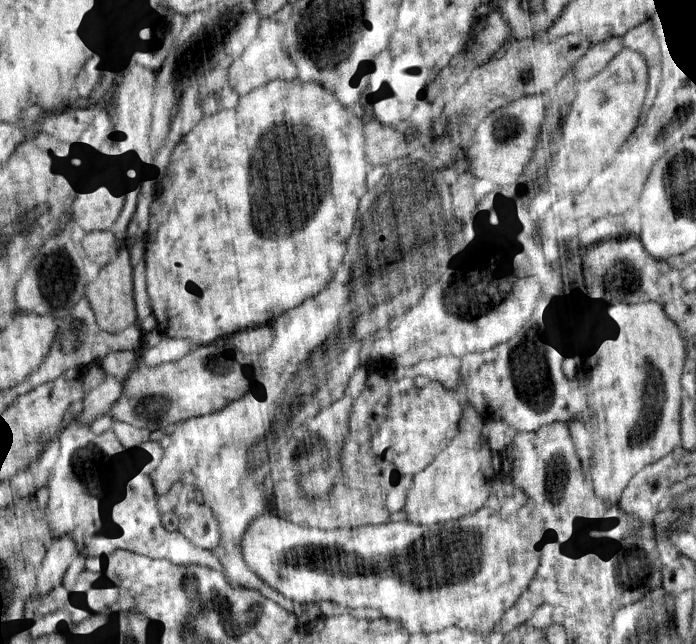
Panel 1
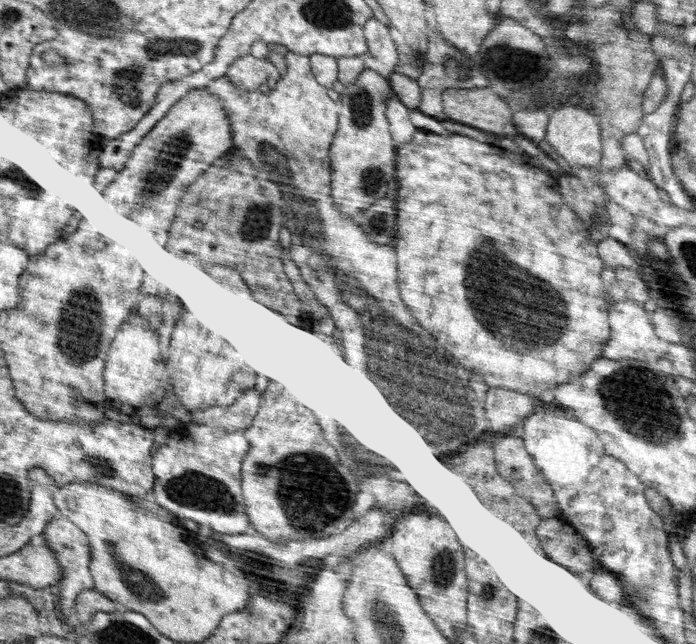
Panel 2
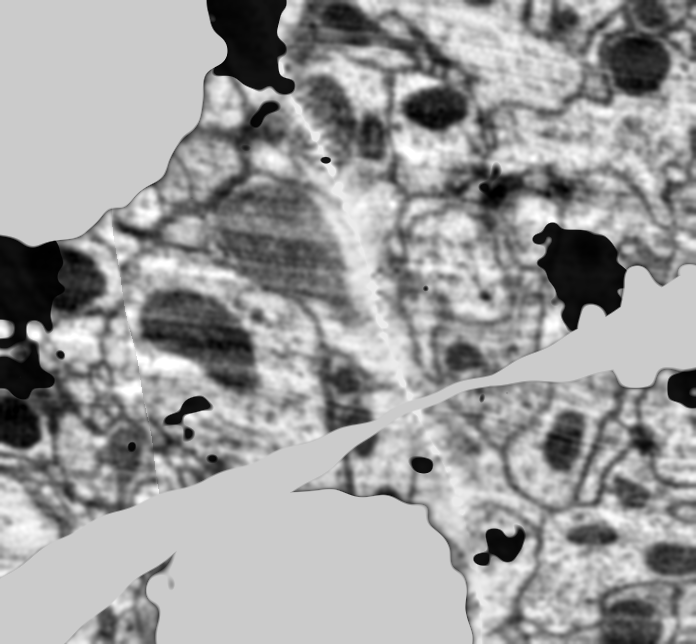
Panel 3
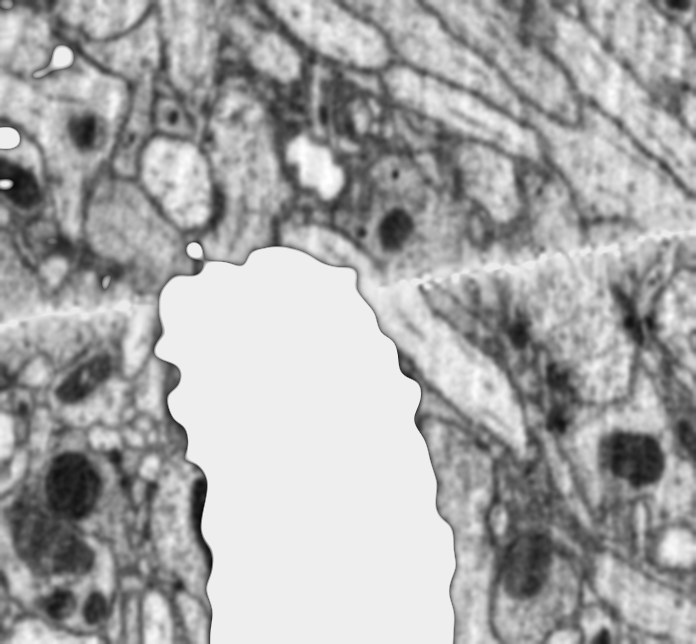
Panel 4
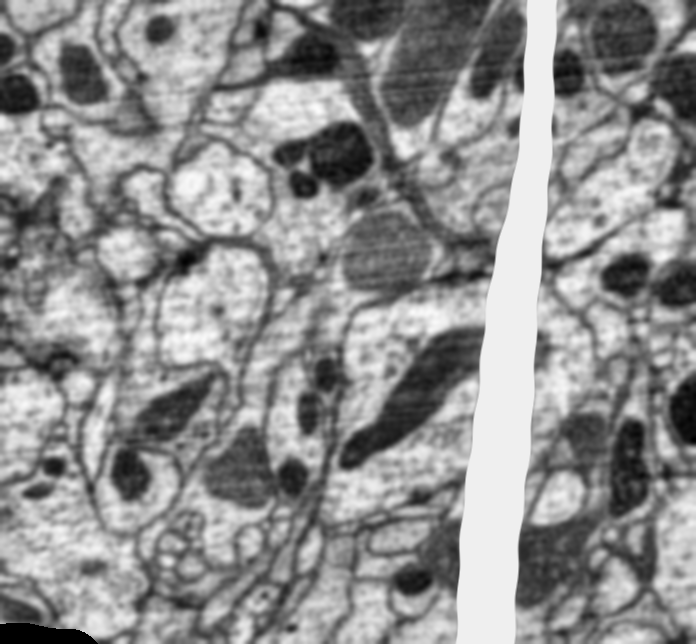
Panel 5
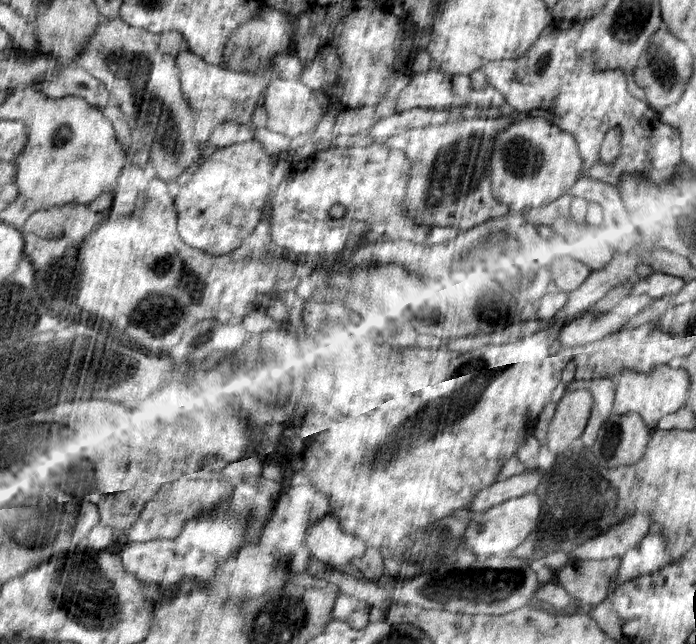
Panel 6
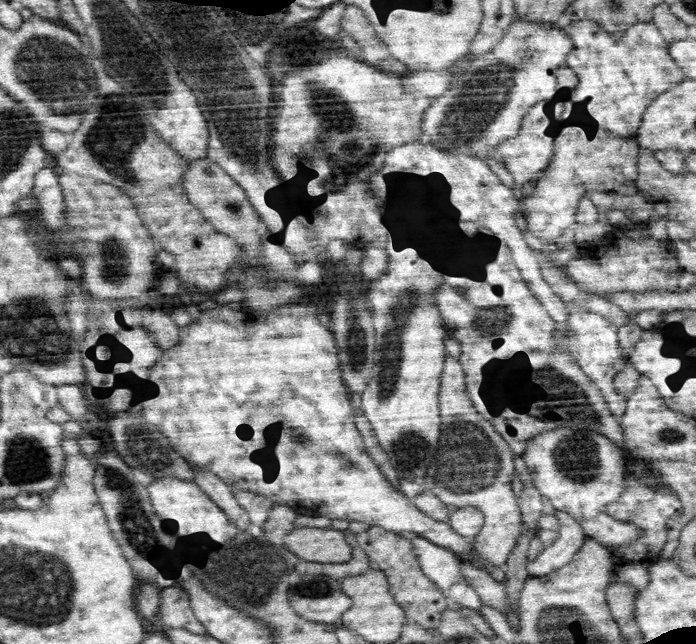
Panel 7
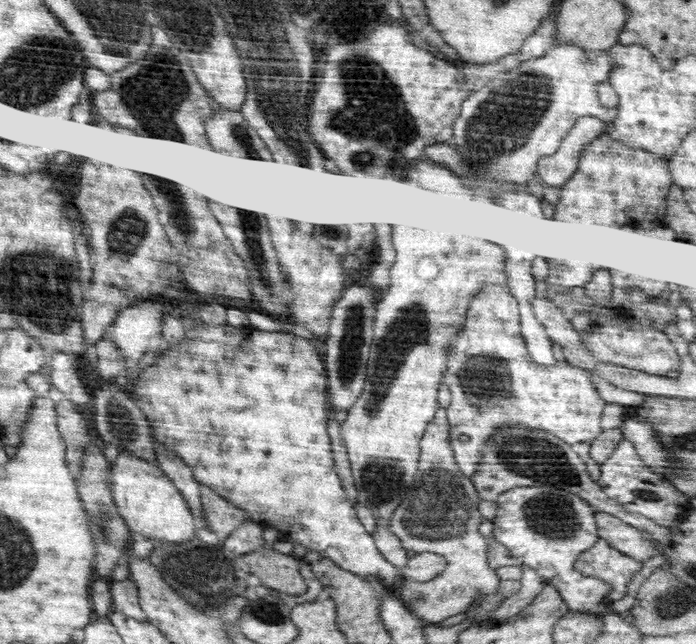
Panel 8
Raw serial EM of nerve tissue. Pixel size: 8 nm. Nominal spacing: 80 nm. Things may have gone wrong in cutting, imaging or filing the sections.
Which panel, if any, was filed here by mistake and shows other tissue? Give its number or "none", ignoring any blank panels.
4

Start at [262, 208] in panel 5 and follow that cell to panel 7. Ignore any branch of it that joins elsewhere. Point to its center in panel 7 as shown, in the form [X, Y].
[463, 189]

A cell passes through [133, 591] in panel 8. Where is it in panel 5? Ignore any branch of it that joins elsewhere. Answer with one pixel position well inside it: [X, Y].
[618, 585]

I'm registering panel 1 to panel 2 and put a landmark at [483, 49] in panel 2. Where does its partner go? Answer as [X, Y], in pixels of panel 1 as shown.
[55, 316]

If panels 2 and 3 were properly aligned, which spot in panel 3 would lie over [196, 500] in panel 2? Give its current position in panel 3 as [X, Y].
[433, 97]

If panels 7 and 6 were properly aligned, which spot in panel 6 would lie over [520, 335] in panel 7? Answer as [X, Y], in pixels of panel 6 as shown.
[396, 171]

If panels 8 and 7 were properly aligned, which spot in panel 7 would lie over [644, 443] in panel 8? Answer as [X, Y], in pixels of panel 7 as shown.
[662, 369]

